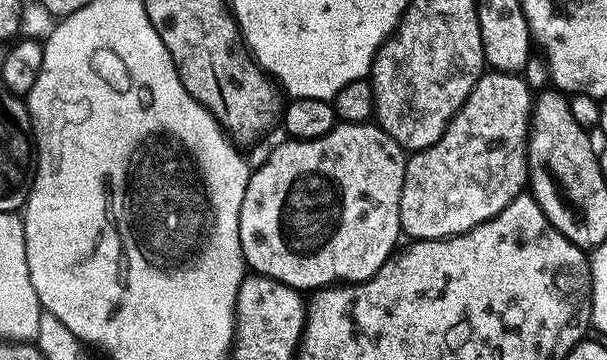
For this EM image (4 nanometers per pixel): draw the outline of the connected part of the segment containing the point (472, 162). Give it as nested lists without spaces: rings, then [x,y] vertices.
[[[485,72],[481,74],[479,80],[474,84],[474,88],[466,96],[466,100],[460,105],[460,111],[453,116],[451,122],[449,122],[448,127],[444,130],[444,135],[437,140],[437,142],[426,147],[424,150],[417,150],[411,155],[404,163],[404,179],[402,180],[402,192],[400,193],[400,229],[409,239],[412,240],[423,240],[425,238],[450,238],[454,234],[464,234],[465,231],[470,228],[477,226],[478,224],[485,221],[487,218],[493,218],[498,212],[502,212],[502,208],[506,208],[506,204],[510,204],[520,193],[525,189],[526,183],[528,181],[528,160],[526,157],[526,139],[528,137],[528,127],[530,125],[530,115],[532,112],[532,103],[534,101],[533,91],[528,91],[528,86],[523,82],[523,77],[517,76],[515,74],[501,74],[499,72]]]

